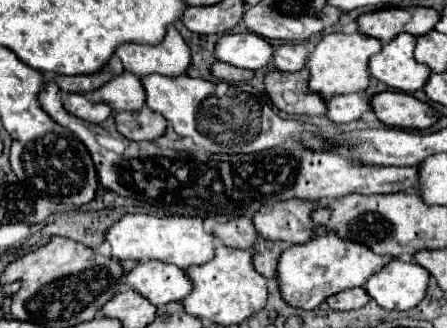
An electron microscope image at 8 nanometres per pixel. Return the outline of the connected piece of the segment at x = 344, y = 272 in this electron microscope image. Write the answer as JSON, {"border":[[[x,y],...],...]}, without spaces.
{"border":[[[323,234],[305,244],[289,246],[287,250],[283,250],[277,264],[279,290],[287,304],[303,310],[313,310],[331,294],[365,286],[369,276],[385,268],[389,260],[389,256],[379,256],[361,242],[339,238],[337,234]]]}

